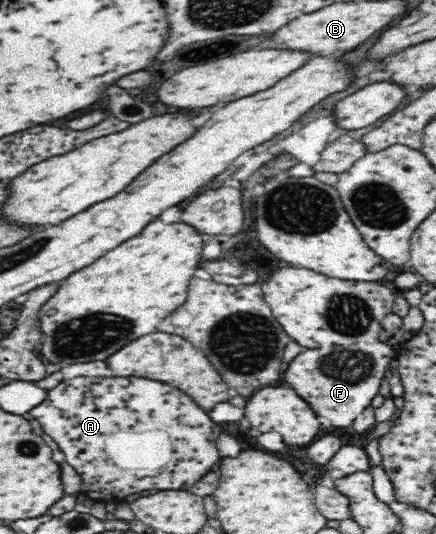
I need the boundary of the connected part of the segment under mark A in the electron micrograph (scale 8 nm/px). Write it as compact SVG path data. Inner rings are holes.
M136 376L64 378L30 414L42 424L44 432L58 442L60 450L66 454L66 462L82 477L81 494L103 503L117 502L118 498L142 490L189 491L190 486L220 460L216 450L220 426L214 424L190 396L156 380Z

